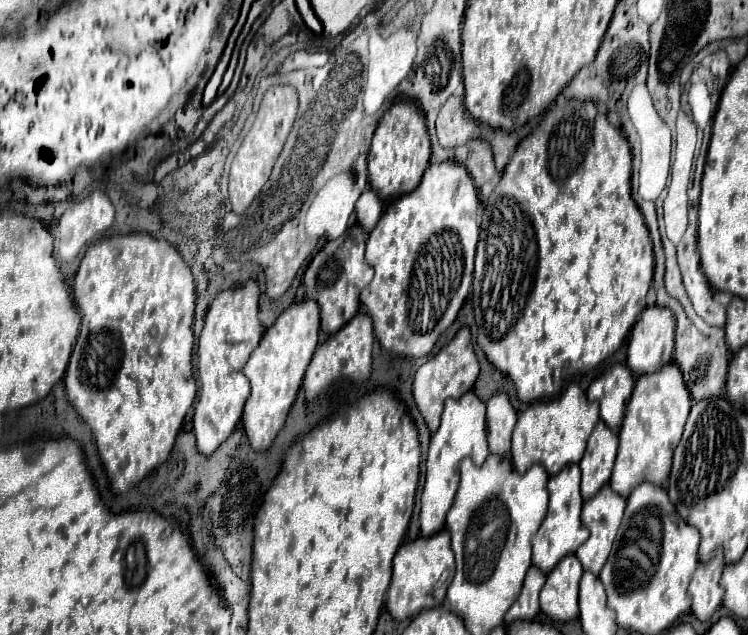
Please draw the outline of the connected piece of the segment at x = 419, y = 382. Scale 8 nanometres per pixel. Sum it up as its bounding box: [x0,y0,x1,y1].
[413,328,479,434]

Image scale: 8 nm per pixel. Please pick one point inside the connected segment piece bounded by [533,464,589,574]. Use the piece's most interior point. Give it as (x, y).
(561, 533)

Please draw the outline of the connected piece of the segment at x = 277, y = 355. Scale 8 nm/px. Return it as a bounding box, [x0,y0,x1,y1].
[243,300,319,450]

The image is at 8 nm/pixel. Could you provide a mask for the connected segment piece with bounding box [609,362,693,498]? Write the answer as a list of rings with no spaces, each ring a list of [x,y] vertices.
[[[673,362],[663,366],[663,370],[659,370],[657,374],[643,374],[635,380],[633,396],[627,404],[625,420],[619,432],[617,462],[609,482],[609,486],[617,494],[621,494],[623,498],[629,498],[631,490],[639,486],[639,482],[665,486],[671,472],[673,452],[683,434],[683,426],[691,406],[693,406],[693,400],[687,394],[683,374]]]

